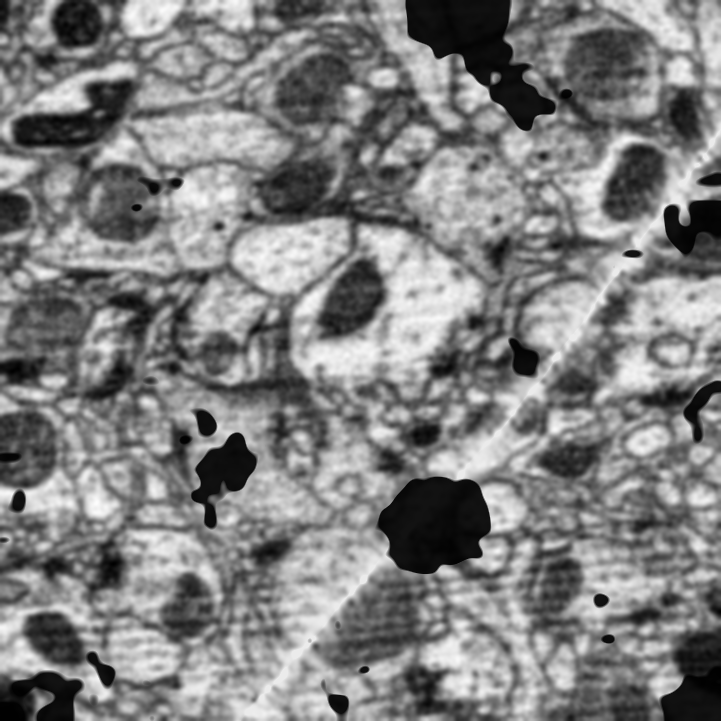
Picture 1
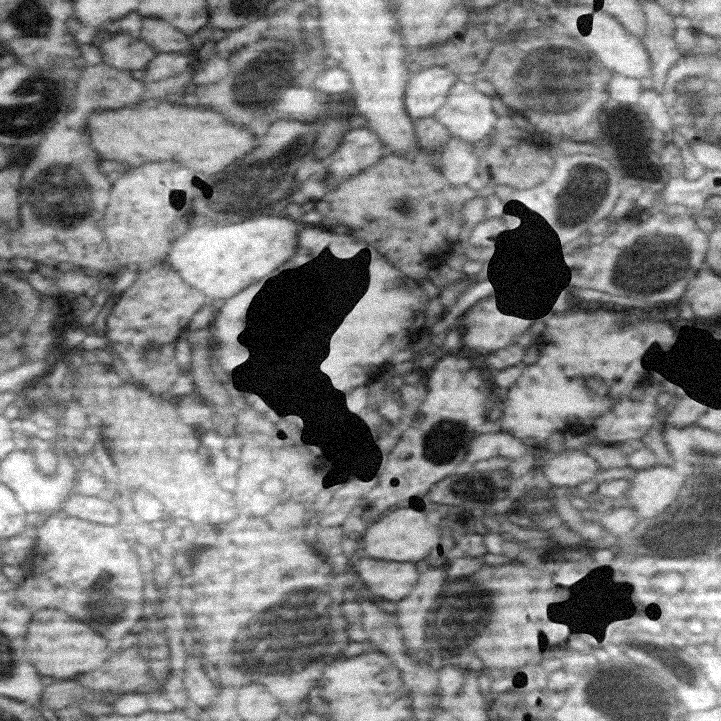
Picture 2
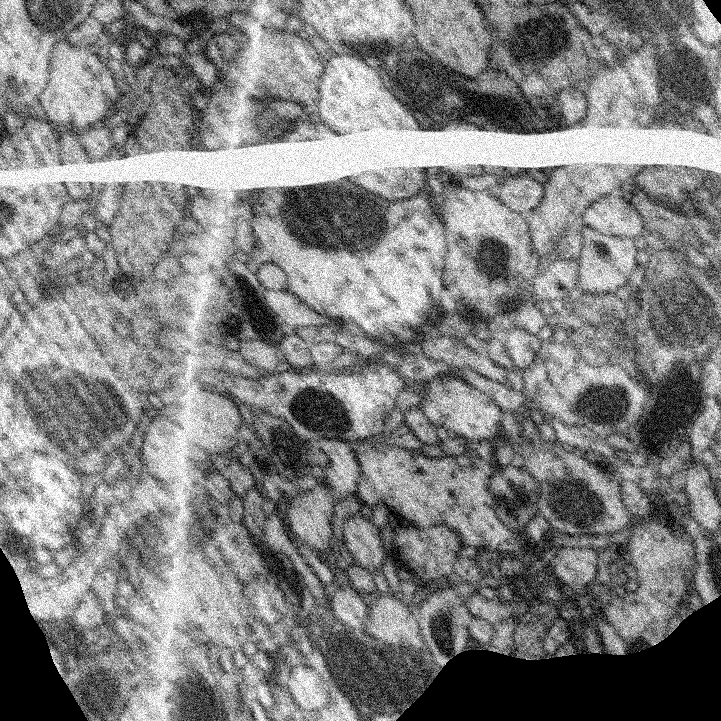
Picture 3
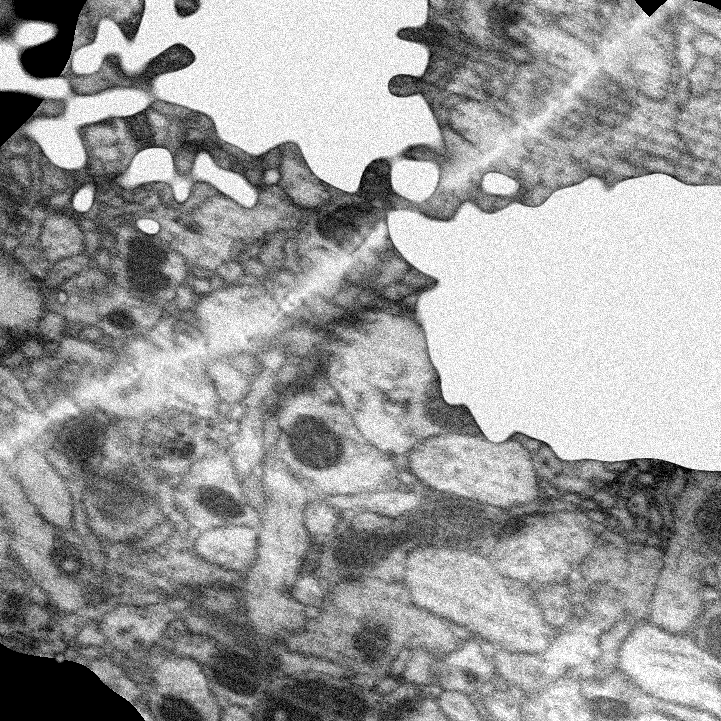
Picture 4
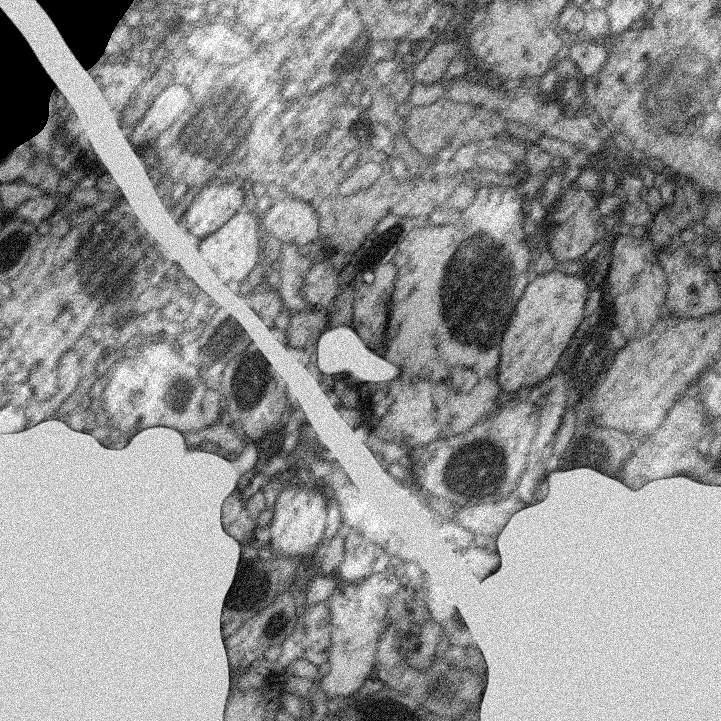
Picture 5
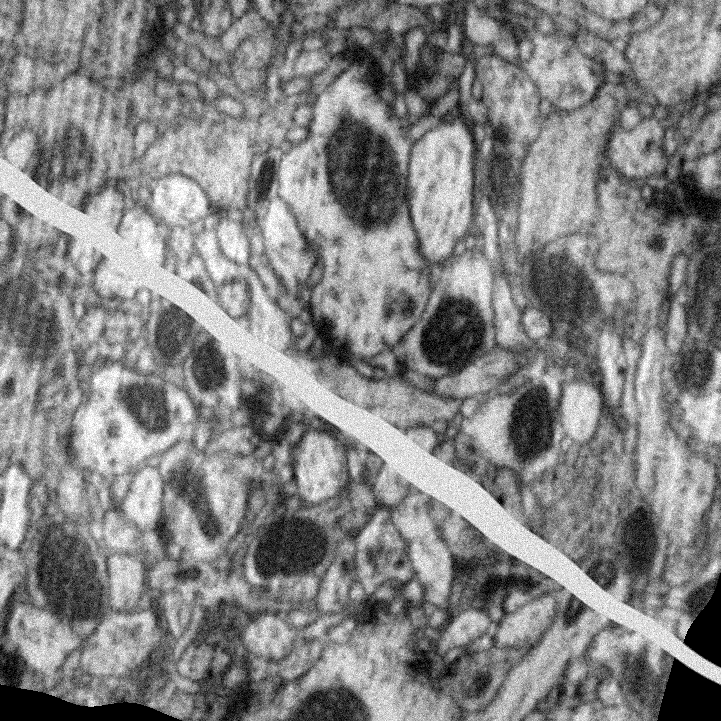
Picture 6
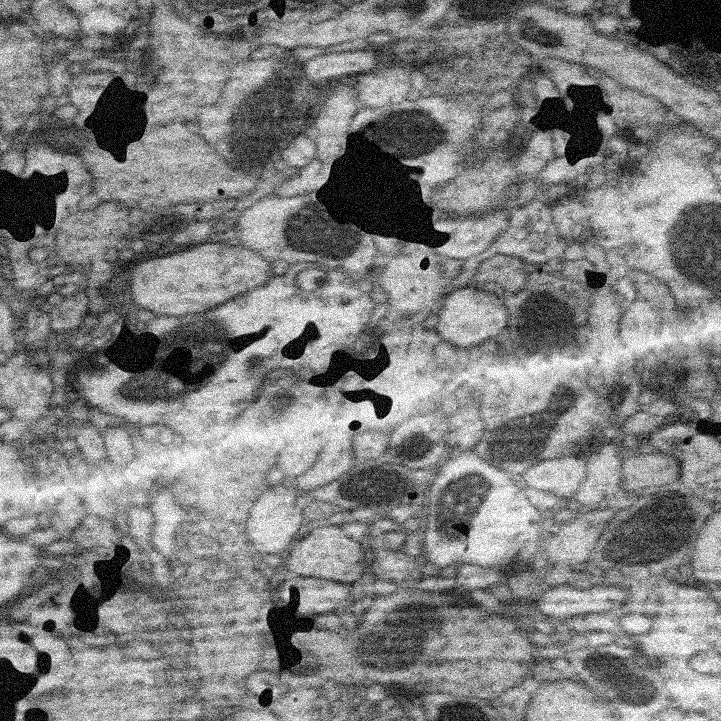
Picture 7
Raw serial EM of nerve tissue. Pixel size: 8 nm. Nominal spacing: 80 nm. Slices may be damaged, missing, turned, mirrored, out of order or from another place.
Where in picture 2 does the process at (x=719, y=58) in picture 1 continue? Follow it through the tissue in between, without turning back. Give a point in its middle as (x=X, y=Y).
(x=660, y=42)

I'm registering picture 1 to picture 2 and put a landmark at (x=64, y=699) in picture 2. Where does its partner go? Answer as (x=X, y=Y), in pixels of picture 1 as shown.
(x=147, y=706)

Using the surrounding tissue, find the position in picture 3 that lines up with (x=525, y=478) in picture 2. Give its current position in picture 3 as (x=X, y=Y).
(x=328, y=497)

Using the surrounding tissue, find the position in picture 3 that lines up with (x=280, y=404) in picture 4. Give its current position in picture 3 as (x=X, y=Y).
(x=496, y=306)

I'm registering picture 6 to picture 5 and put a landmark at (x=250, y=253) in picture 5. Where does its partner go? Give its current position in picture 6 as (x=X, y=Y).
(x=155, y=247)

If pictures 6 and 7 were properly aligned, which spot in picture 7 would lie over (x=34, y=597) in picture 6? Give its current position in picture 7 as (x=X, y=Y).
(x=681, y=560)

